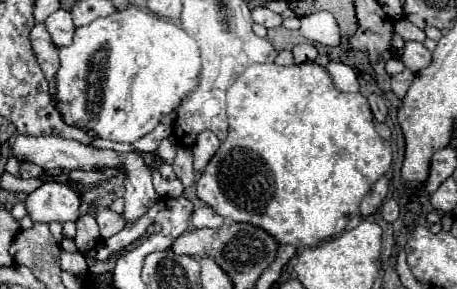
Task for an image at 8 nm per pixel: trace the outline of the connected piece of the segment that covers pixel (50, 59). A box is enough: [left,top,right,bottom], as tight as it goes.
[31,23,59,93]

